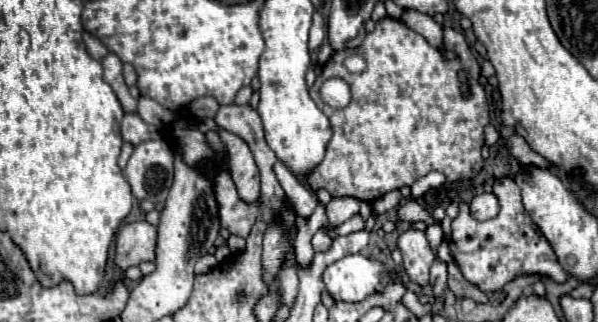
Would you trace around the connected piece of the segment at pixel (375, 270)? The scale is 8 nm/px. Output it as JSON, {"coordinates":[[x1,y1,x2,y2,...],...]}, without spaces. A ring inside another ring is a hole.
{"coordinates":[[355,253,331,263,323,273,323,283,335,301,357,303,379,289,383,269,383,263]]}

